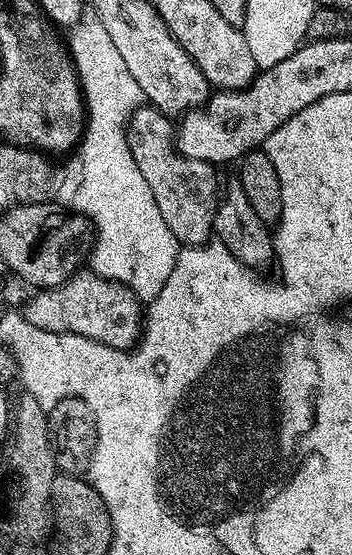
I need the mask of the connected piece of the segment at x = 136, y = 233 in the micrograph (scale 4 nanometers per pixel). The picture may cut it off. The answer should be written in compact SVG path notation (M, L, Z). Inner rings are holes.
M96 17L82 18L81 22L72 28L70 35L73 36L68 36L67 46L69 48L69 54L73 57L73 66L77 69L77 78L81 80L81 90L85 96L85 110L87 112L85 134L79 144L79 152L81 151L81 184L78 185L77 192L73 195L74 205L72 206L78 214L85 216L95 233L97 230L97 240L93 243L93 256L90 257L88 266L99 277L129 287L138 299L152 301L159 293L159 289L163 289L163 285L167 285L167 277L171 277L171 269L175 269L179 244L175 233L171 233L171 229L167 229L167 221L163 221L163 213L159 213L159 205L155 205L155 197L151 197L151 188L147 186L147 181L143 181L143 173L139 173L139 165L135 165L135 157L131 157L131 149L125 136L129 117L135 108L142 106L143 96L139 89L139 84L135 82L135 77L131 77L131 72L127 69L126 62L123 61L122 55L119 54L119 49L115 49L114 43L112 43L111 37L107 33L107 29L103 29L103 25Z

